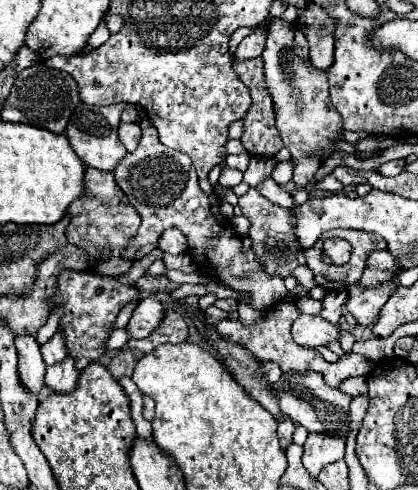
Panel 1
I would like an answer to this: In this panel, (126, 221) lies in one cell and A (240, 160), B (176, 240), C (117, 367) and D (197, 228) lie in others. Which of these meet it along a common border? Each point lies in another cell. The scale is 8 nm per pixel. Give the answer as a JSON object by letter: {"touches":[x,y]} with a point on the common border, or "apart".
{"A":"apart","B":"apart","C":"apart","D":{"touches":[132,206]}}

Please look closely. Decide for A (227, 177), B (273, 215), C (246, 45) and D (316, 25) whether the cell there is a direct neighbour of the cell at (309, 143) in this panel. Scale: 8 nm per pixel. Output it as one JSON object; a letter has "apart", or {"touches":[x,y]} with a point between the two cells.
{"A":"apart","B":"apart","C":{"touches":[263,46]},"D":{"touches":[315,66]}}

